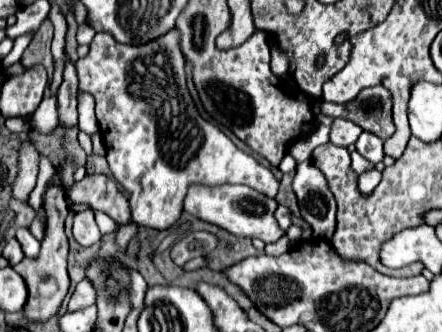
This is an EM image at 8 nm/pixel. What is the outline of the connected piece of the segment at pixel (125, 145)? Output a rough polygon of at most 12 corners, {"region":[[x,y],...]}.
{"region":[[179,30],[77,60],[133,222],[275,178],[205,120]]}

